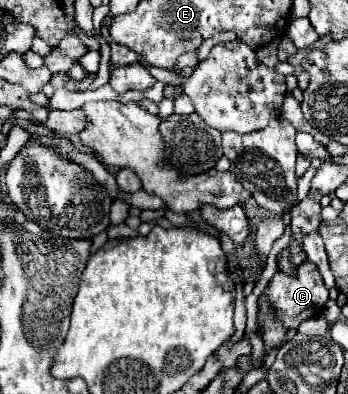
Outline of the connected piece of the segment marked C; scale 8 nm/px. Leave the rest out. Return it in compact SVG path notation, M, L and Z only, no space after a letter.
M306 261L306 263L302 263L298 267L298 271L294 275L286 275L286 273L278 271L272 277L272 281L268 283L264 295L260 297L260 301L264 301L264 299L268 299L274 305L274 309L280 315L282 323L286 325L286 329L290 329L290 327L298 327L302 321L314 317L320 309L324 309L324 305L328 301L328 289L324 287L316 265Z

